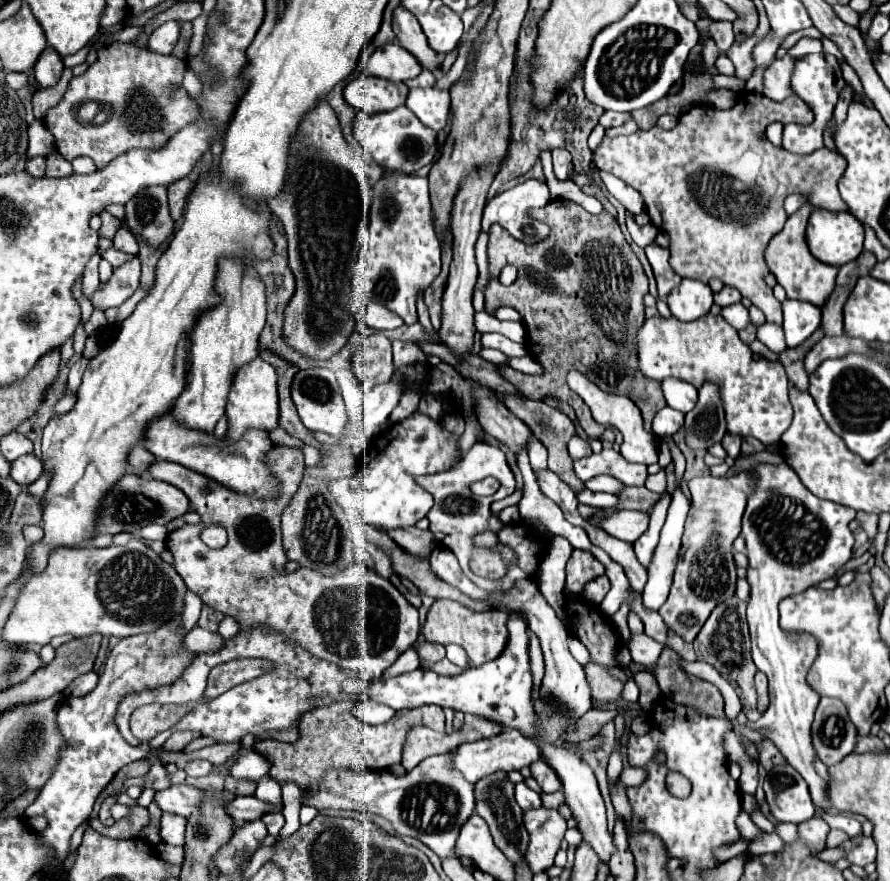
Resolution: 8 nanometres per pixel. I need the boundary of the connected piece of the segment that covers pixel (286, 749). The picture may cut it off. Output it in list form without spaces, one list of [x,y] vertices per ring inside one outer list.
[[[354,700],[334,702],[330,706],[322,706],[306,713],[302,720],[300,738],[294,743],[278,742],[278,740],[260,740],[254,746],[254,752],[262,754],[270,760],[270,776],[278,784],[294,782],[300,790],[308,792],[320,786],[324,772],[332,768],[348,768],[354,772],[366,770],[386,770],[392,764],[402,760],[402,750],[408,738],[408,730],[414,726],[426,726],[436,732],[444,732],[444,712],[440,706],[424,706],[412,710],[400,710],[396,716],[380,726],[370,726],[360,722],[354,716]]]

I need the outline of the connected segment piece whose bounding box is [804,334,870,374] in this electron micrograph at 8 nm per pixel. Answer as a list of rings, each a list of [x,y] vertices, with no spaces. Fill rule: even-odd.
[[[842,334],[840,338],[822,338],[808,354],[804,360],[804,368],[808,374],[812,374],[824,360],[828,358],[842,358],[850,352],[868,352],[868,344],[858,338],[850,338]]]

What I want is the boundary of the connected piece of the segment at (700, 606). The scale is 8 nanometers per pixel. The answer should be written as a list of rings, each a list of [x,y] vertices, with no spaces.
[[[748,472],[738,476],[704,476],[688,482],[692,494],[692,506],[686,518],[686,530],[682,536],[680,556],[674,570],[674,582],[668,600],[658,614],[664,618],[670,630],[680,634],[686,642],[692,642],[716,604],[730,600],[736,592],[736,566],[732,556],[732,544],[740,534],[740,520],[750,494]]]

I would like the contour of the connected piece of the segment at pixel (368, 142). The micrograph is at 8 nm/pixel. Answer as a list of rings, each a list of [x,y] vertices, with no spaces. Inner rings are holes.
[[[400,106],[390,112],[372,114],[372,116],[358,112],[354,122],[354,136],[360,142],[360,146],[368,150],[370,156],[380,166],[392,168],[398,172],[412,174],[420,170],[422,166],[434,162],[436,158],[436,132],[420,124],[420,120],[416,120],[416,116],[406,106]]]

